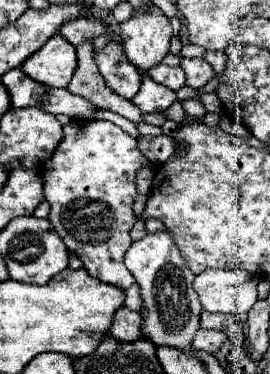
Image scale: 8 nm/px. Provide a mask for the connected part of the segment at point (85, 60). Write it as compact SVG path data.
M84 40L80 46L76 46L76 52L78 52L78 68L76 68L72 80L70 80L70 84L66 88L76 96L86 98L94 106L118 112L124 118L132 120L132 122L140 122L142 112L138 110L138 106L134 106L130 100L120 98L118 94L112 94L104 86L104 80L100 78L100 72L96 70L92 42Z

